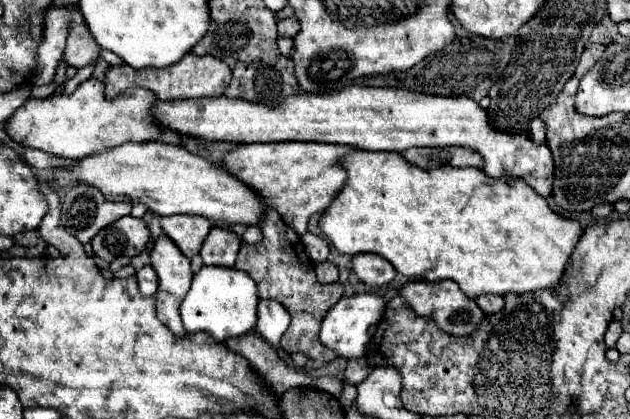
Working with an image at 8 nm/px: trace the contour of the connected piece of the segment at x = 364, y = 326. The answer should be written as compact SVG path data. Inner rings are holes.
M361 293L361 295L343 297L341 301L337 301L337 305L333 305L329 309L327 317L323 319L321 335L319 335L321 343L345 359L363 357L365 347L369 343L369 327L381 319L383 307L385 307L385 299L375 293Z

